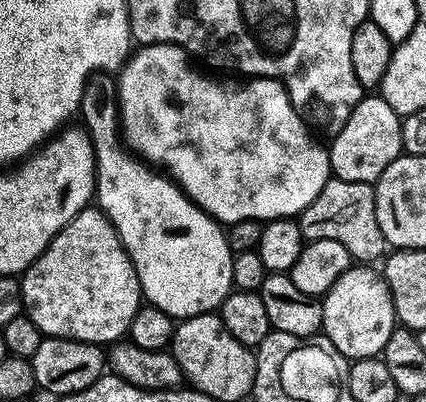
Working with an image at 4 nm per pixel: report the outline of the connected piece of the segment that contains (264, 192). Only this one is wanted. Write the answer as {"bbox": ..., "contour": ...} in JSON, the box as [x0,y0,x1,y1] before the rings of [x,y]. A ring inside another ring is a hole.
{"bbox":[115,43,331,225],"contour":[[[146,43],[138,46],[125,60],[124,67],[121,68],[115,79],[117,85],[117,110],[119,112],[119,134],[125,147],[144,162],[156,165],[168,172],[173,182],[184,191],[185,195],[193,203],[203,208],[213,219],[223,225],[238,223],[241,220],[259,220],[266,223],[272,219],[300,216],[307,205],[311,204],[315,197],[319,195],[323,185],[327,185],[327,181],[331,177],[329,153],[324,146],[320,147],[313,140],[315,138],[314,132],[301,120],[301,114],[291,105],[285,84],[280,79],[267,79],[264,77],[245,77],[240,80],[242,83],[228,83],[225,79],[212,79],[211,76],[196,71],[193,68],[192,61],[194,62],[190,52],[184,51],[182,47],[176,47],[174,43]]]}

